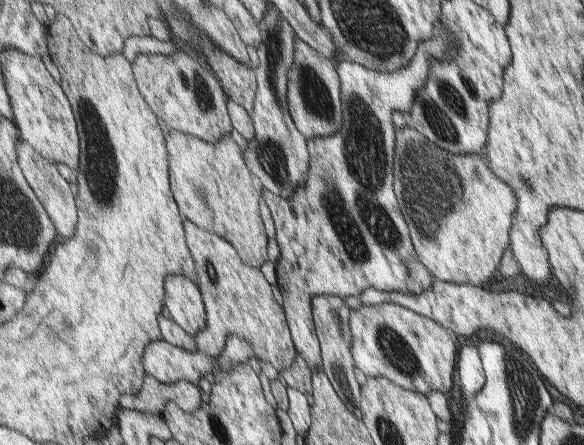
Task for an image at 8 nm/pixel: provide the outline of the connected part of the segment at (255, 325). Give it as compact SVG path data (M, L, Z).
M185 221L189 245L193 245L199 270L200 287L208 306L208 328L197 336L199 350L209 357L221 355L227 335L237 333L239 339L251 344L255 357L271 363L279 373L293 365L297 355L283 304L277 303L273 287L262 270L249 267L242 257L217 233L201 229L193 221Z

